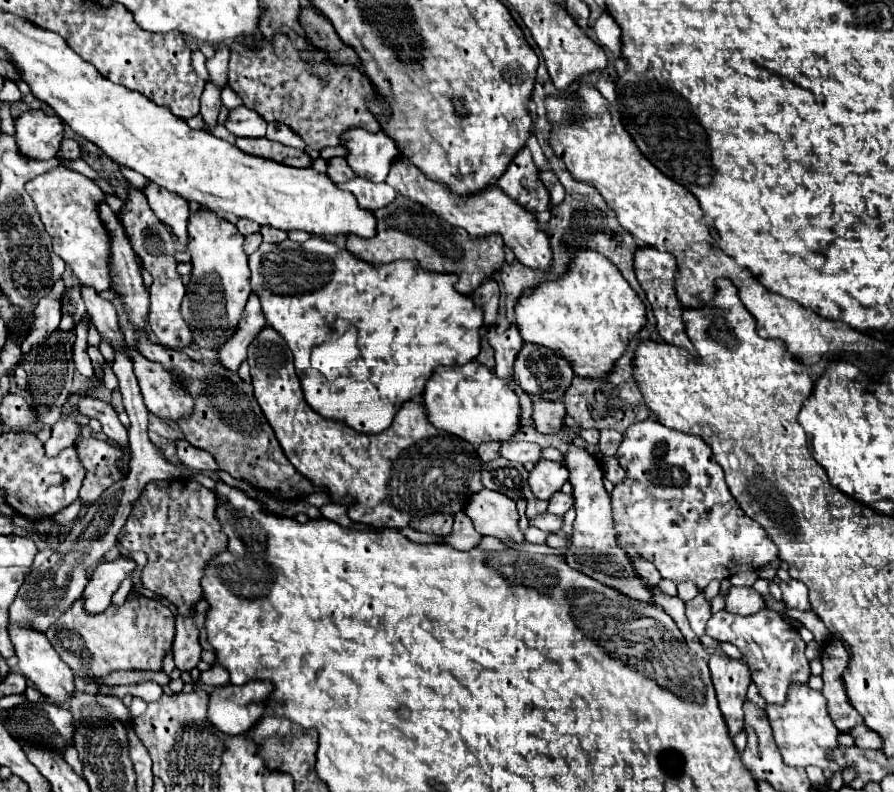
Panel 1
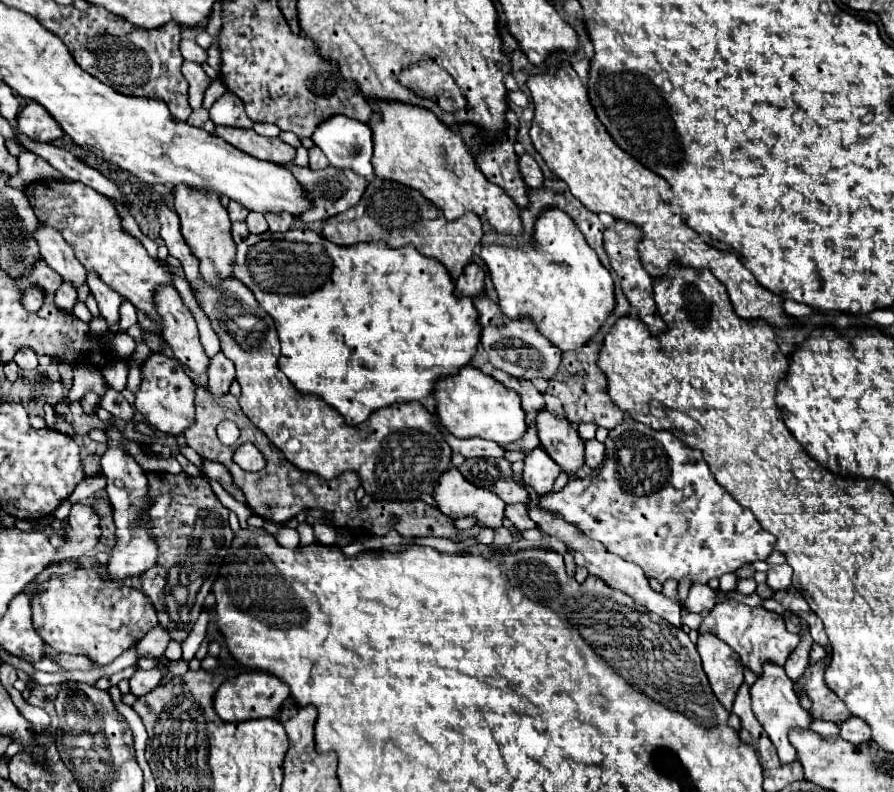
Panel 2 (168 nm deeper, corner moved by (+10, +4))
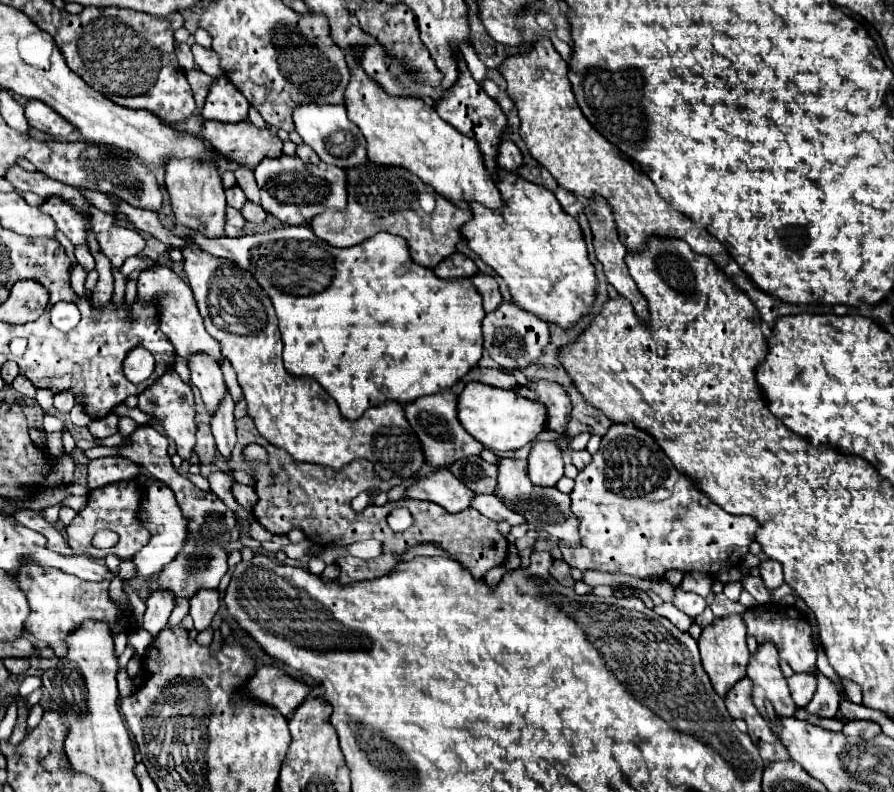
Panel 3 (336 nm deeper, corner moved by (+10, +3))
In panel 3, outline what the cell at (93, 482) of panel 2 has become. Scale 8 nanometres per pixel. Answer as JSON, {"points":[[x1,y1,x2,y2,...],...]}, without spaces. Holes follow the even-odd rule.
{"points":[[106,456,106,458,94,458,88,462,88,488,96,490,110,482,120,480,132,480,142,474,140,466,134,462,128,462,128,458,122,456]]}

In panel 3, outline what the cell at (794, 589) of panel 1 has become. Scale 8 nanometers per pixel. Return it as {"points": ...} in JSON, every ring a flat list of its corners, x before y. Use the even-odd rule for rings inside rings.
{"points":[[764,560,758,568,760,568,760,578,764,580,764,584,766,584,768,590,774,590,780,584,784,584,780,562,776,562,776,560]]}

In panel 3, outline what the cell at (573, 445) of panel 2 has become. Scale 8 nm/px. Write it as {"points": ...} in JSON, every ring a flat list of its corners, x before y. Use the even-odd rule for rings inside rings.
{"points":[[532,378,532,382,524,384,524,386,516,386,516,394,528,398,528,400,536,400,542,402,548,408,548,430,554,430,558,434,564,434,564,426,568,424,568,414,572,410,570,398,568,394,562,390,560,384,556,382,548,382,548,380,538,380]]}

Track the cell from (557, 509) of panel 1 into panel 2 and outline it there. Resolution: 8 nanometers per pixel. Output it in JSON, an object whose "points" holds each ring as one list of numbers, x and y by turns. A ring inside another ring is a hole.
{"points":[[630,417,610,431,604,445,606,457,602,467,594,469,590,479,572,479,562,491,542,495,540,507,544,511,562,515,584,535,598,539,610,553,620,555,624,561,640,565,646,577,660,583,668,579,680,581,684,577,690,577,692,583,708,583,712,577,722,577,742,565,768,559,774,549,774,537,760,527,752,511,740,507,720,489,700,449,688,449,670,431,654,431]]}

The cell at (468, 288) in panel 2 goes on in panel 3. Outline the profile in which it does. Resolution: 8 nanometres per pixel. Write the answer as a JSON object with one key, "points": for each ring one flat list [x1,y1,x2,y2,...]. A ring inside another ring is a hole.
{"points":[[460,252,450,254,448,258,444,258,444,262,440,262,440,266,434,266,434,274,440,278,446,278,446,280,460,278,460,276,472,276,476,272,478,272,476,264]]}

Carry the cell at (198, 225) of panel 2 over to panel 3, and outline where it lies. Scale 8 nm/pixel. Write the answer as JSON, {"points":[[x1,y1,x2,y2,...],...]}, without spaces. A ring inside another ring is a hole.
{"points":[[192,158,172,160,166,166,166,190,170,194,172,210,176,220,194,232,200,232,210,238,218,238,224,234,224,188,222,178,212,162,192,162]]}

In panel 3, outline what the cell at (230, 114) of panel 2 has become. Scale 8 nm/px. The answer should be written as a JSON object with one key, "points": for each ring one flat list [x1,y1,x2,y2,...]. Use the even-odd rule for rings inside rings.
{"points":[[218,76,206,96,202,118,218,122,240,122,248,118,248,108,248,100,236,90,236,86,232,86,226,76]]}

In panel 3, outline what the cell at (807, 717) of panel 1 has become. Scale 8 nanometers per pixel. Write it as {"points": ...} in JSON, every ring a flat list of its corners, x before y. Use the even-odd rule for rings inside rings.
{"points":[[772,642,758,644,756,654,750,656,746,674,752,680,754,688,752,702,758,712,766,712,764,700,768,698,780,716,794,716,796,704,790,698,790,690,786,686,786,678,778,666,778,660,778,650,776,646,772,646]]}

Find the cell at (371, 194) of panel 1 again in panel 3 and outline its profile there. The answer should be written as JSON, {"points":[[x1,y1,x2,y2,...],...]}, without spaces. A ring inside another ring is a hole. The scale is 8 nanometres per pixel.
{"points":[[282,154,280,158,264,158,264,162,256,166,254,174,260,188,262,208,284,224,308,224,326,208,342,210,346,206,346,170,338,166,326,166,324,162,304,164,298,156]]}

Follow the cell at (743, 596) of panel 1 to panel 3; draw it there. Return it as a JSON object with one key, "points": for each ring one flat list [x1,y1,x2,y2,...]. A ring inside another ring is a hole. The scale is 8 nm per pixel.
{"points":[[676,586,676,590,674,590,672,604,678,610,682,610,684,614,688,614,690,618,700,616,704,612,704,608,706,608,706,600,702,596,698,596,694,592,684,592,684,590,680,590,680,586]]}

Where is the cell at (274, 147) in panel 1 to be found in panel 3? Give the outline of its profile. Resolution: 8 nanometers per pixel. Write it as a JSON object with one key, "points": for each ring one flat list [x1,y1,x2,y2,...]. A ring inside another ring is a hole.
{"points":[[204,120,202,136,212,142,214,150,228,162,254,168,262,158,278,158,282,154,282,140,268,128,256,128,246,122,212,122]]}

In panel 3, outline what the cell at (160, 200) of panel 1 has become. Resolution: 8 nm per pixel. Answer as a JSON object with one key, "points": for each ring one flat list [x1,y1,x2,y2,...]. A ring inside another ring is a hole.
{"points":[[192,242,182,250,182,254,184,254,184,270,188,276,190,288,194,292,198,310,204,318,204,326,210,332,210,336,214,336,220,342,222,354,230,360,232,368,236,370,238,382,248,402,248,416,254,418,258,432,268,442,284,448,298,462,322,464,334,470,340,470,342,466,346,466,356,458,366,458,376,466,376,472,382,478,392,478,400,474,396,468,406,470,406,474,410,470,408,476,412,476,424,466,424,454,420,450,418,438,408,426,404,408,398,402,386,402,384,406,374,406,362,418,346,420,340,414,336,400,332,400,314,378,296,378,286,372,282,364,282,340,280,340,274,306,268,294,264,294,264,288,256,282,256,278,252,278,252,274,248,274,248,270,240,270,240,266,236,266,234,262,228,262,226,258,210,256,202,252,198,246,194,246]]}

